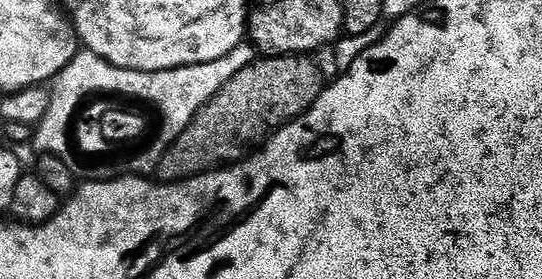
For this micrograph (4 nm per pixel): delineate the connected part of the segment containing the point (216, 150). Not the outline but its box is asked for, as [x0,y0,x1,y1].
[157,55,325,183]

